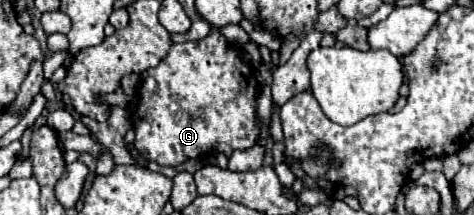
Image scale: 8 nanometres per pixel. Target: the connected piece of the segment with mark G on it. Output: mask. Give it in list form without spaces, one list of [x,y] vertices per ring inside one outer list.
[[[212,27],[208,37],[198,41],[174,43],[158,67],[146,69],[142,73],[142,91],[138,91],[136,109],[132,113],[132,127],[136,133],[136,149],[150,161],[158,165],[176,167],[188,159],[198,159],[204,155],[224,153],[232,157],[234,151],[246,151],[256,143],[260,135],[260,121],[256,117],[256,93],[260,89],[258,71],[252,71],[244,63],[240,49],[230,45],[228,39]]]

